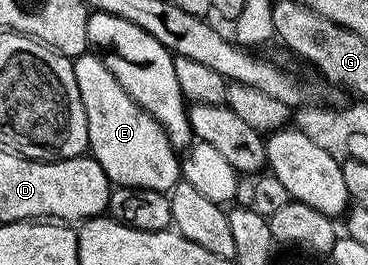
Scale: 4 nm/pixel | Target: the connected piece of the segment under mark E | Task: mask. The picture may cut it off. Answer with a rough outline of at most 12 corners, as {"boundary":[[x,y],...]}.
{"boundary":[[96,54],[73,59],[91,158],[166,193],[181,159]]}

